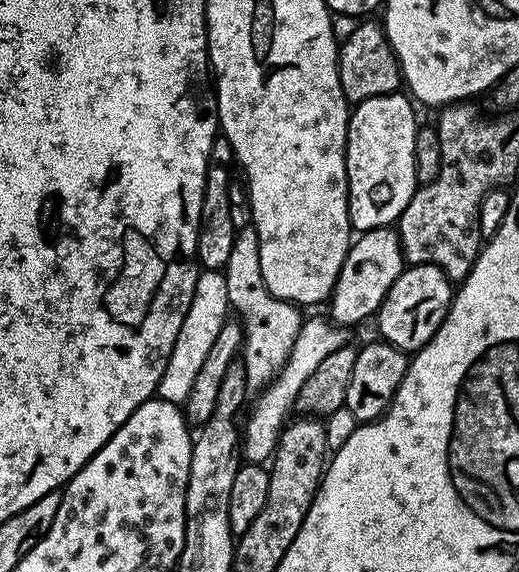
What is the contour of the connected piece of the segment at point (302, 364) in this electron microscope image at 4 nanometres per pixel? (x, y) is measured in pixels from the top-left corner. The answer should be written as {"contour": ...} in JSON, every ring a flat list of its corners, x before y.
{"contour":[[305,317,301,321,300,331,290,348,283,368,267,383,266,388,259,391,260,399,257,400,256,407,253,408,252,415,248,418,248,423,243,423,242,454,249,463,267,463,276,453,280,431,284,429,286,419,293,413,302,384,310,380,314,368,318,368,318,364,322,364,322,360,326,360,330,352,338,352,338,348,349,345,348,334,349,331,345,327,335,325,328,320,323,322,320,318]]}

